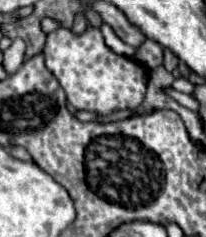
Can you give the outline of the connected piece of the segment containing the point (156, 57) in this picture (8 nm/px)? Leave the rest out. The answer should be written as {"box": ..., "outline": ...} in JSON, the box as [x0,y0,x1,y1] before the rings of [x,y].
{"box":[135,39,163,69],"outline":[[[147,39],[147,41],[139,47],[135,59],[137,59],[139,63],[143,63],[145,67],[149,67],[149,69],[159,67],[159,65],[163,65],[163,47],[161,47],[157,41]]]}

